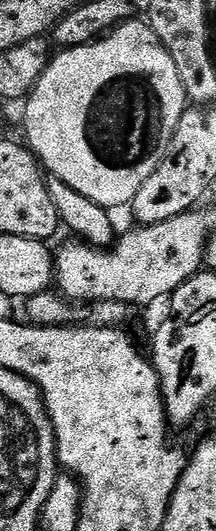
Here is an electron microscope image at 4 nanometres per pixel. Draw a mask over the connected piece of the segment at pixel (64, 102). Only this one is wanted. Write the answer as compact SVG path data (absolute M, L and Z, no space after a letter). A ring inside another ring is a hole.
M133 18L120 27L113 28L103 38L93 40L90 44L80 45L77 48L65 48L56 53L51 57L48 69L42 74L42 78L28 93L22 104L24 107L24 132L28 135L27 147L51 175L57 176L66 186L72 187L78 194L82 194L83 197L97 203L98 206L107 210L115 210L114 208L120 208L123 204L124 207L131 205L138 190L146 182L146 178L150 178L150 174L154 174L154 170L158 170L158 166L164 161L164 156L167 154L169 146L172 145L172 139L176 137L176 132L185 119L186 97L182 78L178 74L178 66L174 66L174 58L170 58L166 46L157 38L156 31L140 18Z

